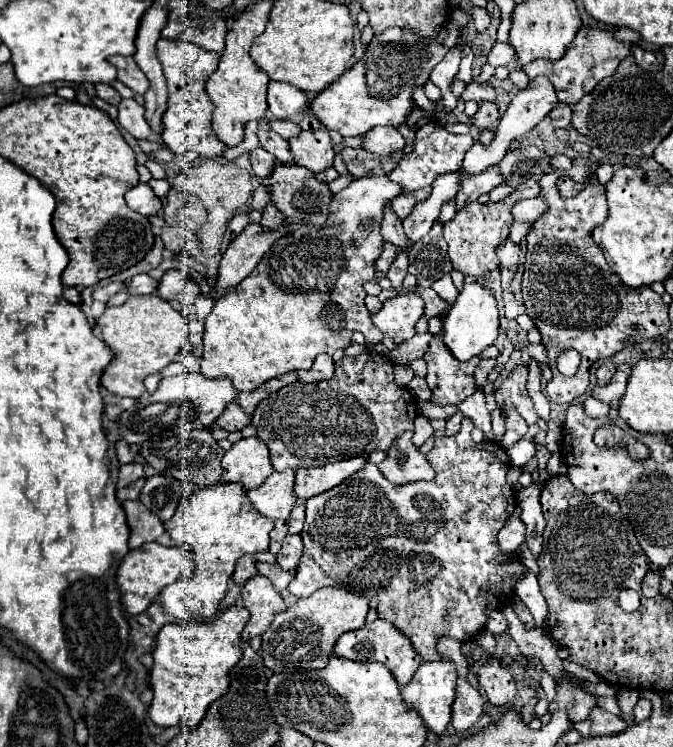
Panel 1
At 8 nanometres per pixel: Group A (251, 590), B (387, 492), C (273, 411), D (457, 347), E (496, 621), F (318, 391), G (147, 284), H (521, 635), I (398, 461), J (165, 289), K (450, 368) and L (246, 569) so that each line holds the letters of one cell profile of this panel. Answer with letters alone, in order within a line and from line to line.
A
B
C F
D
E
G
H
I
J
K
L

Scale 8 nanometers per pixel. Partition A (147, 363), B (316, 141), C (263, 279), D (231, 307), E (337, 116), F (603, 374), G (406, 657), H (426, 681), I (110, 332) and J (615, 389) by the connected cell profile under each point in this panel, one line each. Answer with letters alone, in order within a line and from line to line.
A I
B
C D
E
F
G
H
J

